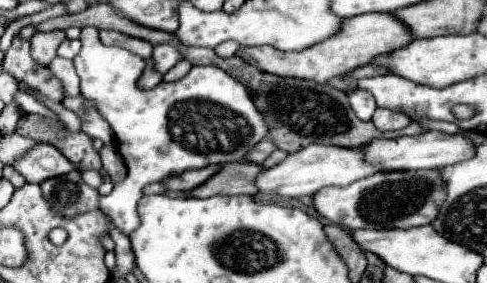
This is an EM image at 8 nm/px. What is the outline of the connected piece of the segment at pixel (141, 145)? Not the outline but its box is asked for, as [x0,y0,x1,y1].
[73,27,265,235]

